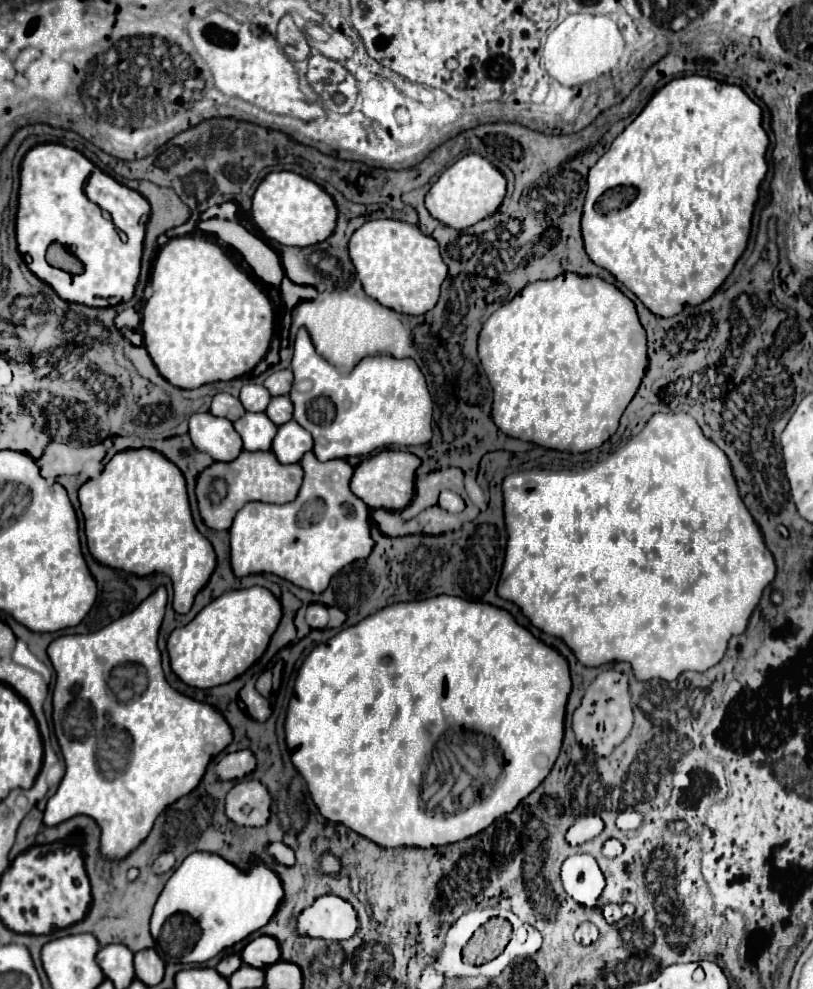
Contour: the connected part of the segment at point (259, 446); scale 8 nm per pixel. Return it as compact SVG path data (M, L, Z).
M246 413L234 423L246 451L268 451L278 427L264 413Z

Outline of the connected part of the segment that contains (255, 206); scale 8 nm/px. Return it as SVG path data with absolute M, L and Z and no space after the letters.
M268 173L252 197L252 221L264 237L288 247L308 247L332 235L336 223L336 205L332 197L314 181L298 173Z

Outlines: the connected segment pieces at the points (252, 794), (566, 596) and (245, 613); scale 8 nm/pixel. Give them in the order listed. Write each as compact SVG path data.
M240 781L226 795L226 815L236 825L262 827L268 823L270 803L270 793L260 781Z
M658 413L650 417L646 427L636 437L632 437L616 453L608 455L606 461L590 469L584 467L590 467L588 455L564 453L558 457L554 455L550 469L520 471L504 479L504 525L508 541L500 581L496 587L498 597L518 605L520 611L530 619L530 623L542 633L562 639L584 667L600 667L612 661L628 661L632 665L636 681L674 681L684 671L706 671L714 667L724 657L730 637L742 635L746 631L748 619L754 607L760 603L764 587L776 575L774 557L764 545L760 527L754 523L752 515L746 511L738 495L738 487L734 483L734 475L730 471L726 455L710 439L704 437L698 423L688 413Z
M264 587L228 591L208 603L186 627L168 637L172 671L190 687L210 689L240 677L266 651L282 617L278 599Z

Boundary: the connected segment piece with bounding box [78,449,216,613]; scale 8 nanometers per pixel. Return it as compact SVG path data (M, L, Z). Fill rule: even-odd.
M152 449L116 453L100 477L86 481L78 493L90 555L108 567L144 577L164 573L174 585L174 611L188 613L196 593L216 567L210 541L198 533L180 469Z

